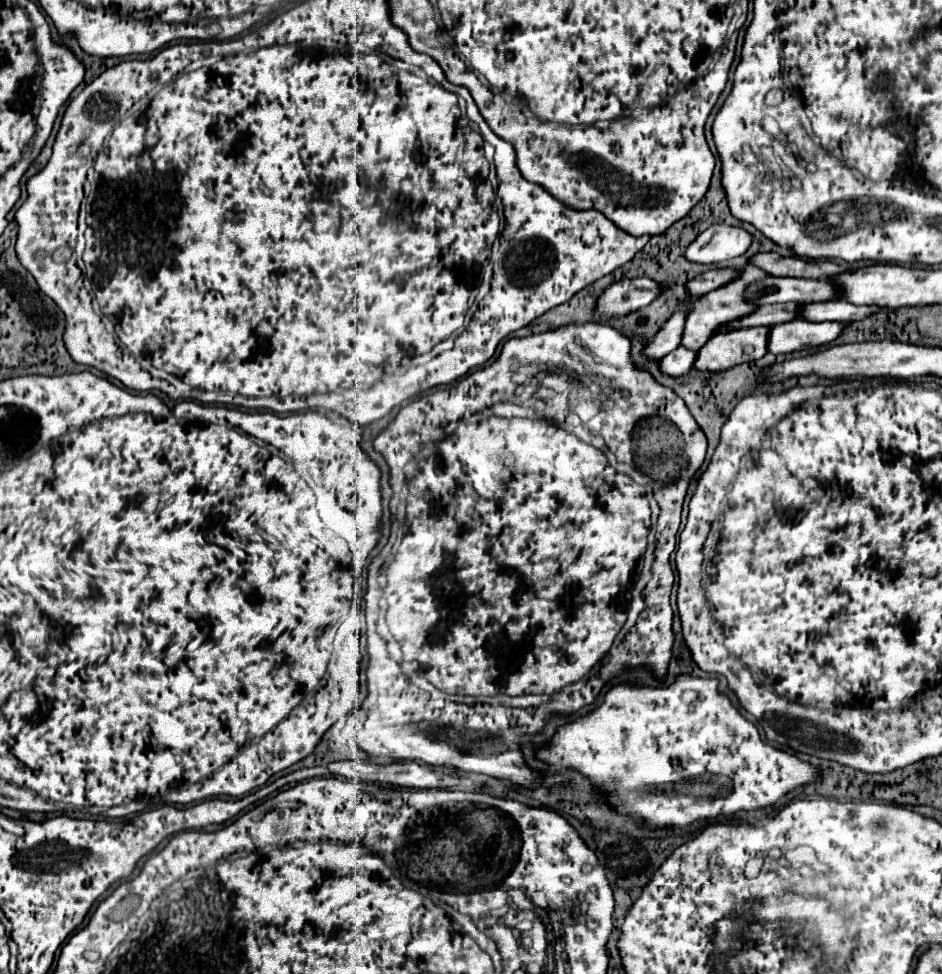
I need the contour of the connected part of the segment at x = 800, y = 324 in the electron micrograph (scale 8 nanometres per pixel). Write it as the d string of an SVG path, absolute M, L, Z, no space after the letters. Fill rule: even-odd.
M790 320L788 324L776 324L768 334L768 352L790 354L796 350L808 350L832 342L844 324L838 322L808 322Z

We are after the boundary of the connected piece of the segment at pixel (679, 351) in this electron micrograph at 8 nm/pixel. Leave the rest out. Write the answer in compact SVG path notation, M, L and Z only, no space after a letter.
M676 348L658 362L658 368L664 376L676 378L676 376L682 376L682 374L690 372L694 360L696 360L696 352L686 350L686 348Z

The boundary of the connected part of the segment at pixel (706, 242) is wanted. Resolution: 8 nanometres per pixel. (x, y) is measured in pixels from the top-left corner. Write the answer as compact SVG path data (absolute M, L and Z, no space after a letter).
M716 224L704 230L684 252L686 260L698 262L698 264L714 264L722 260L736 258L748 250L752 242L752 236L738 228L738 226L726 226Z

